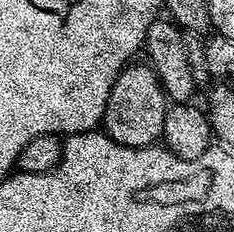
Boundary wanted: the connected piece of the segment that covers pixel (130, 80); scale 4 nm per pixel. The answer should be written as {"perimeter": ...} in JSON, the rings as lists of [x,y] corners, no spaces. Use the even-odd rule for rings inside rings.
{"perimeter":[[[126,65],[116,76],[112,92],[108,92],[108,104],[104,108],[100,126],[109,138],[116,140],[116,144],[152,146],[161,139],[168,99],[151,66],[134,65]]]}

